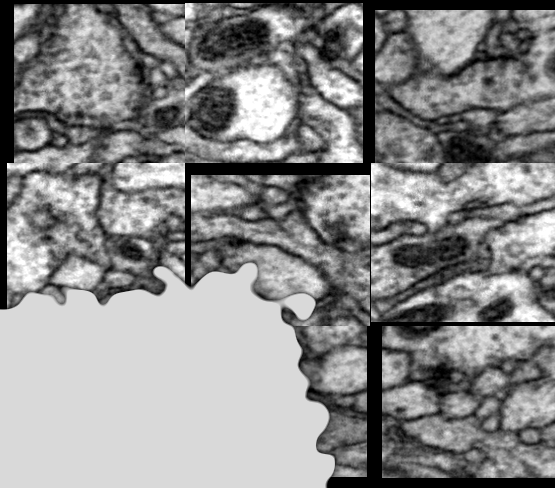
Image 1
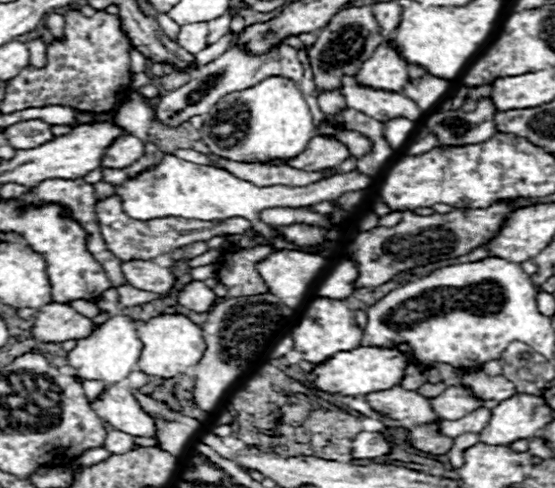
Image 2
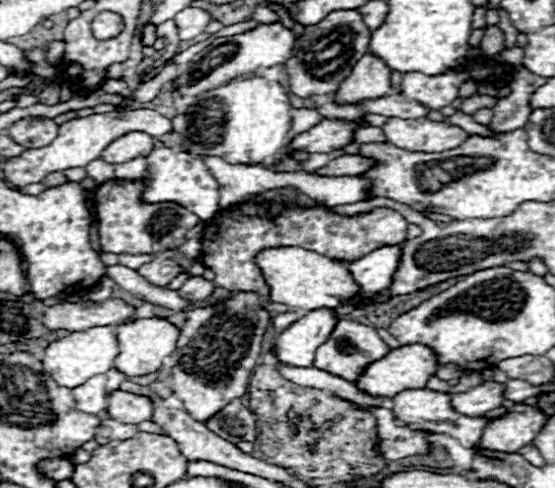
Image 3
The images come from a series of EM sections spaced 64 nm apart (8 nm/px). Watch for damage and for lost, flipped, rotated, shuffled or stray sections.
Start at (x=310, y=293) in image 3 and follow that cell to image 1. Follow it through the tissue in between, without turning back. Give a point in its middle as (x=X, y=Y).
(x=286, y=281)

